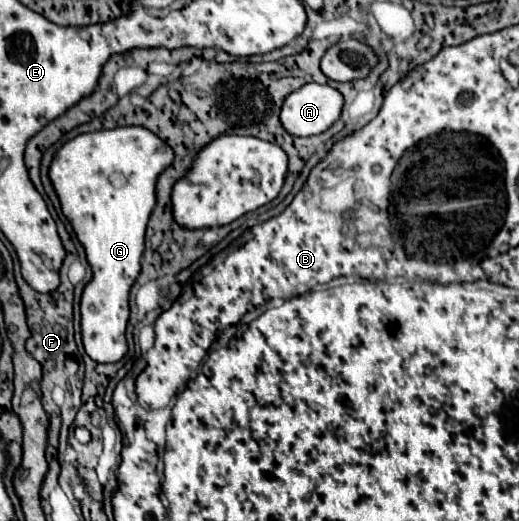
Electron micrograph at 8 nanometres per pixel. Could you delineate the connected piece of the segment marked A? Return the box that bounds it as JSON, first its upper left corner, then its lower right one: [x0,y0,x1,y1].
[281,84,343,136]

